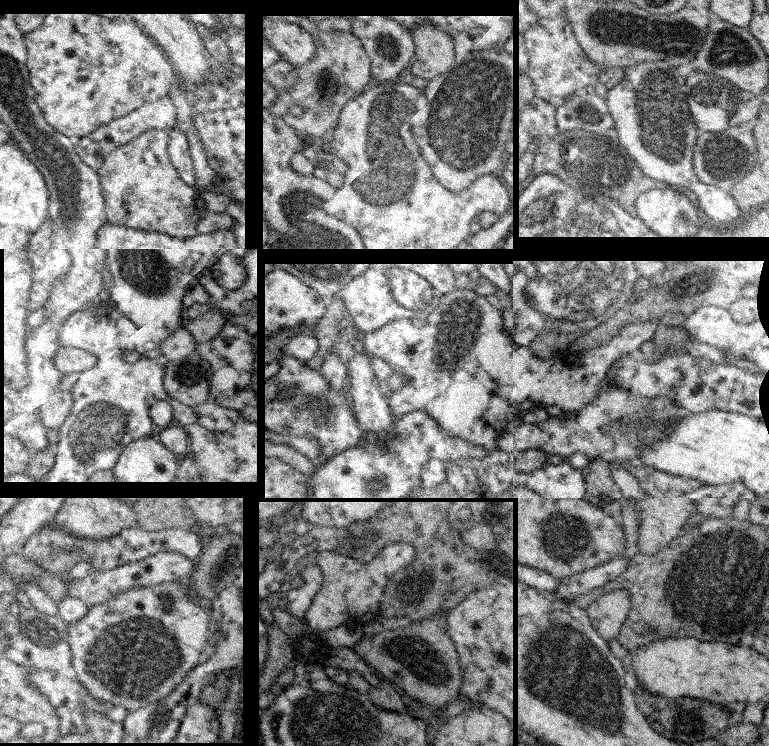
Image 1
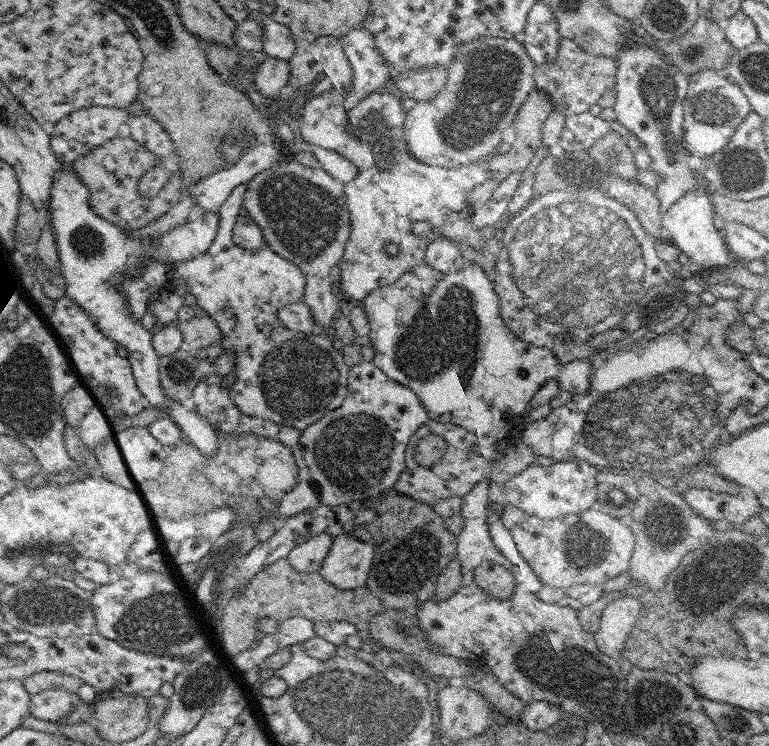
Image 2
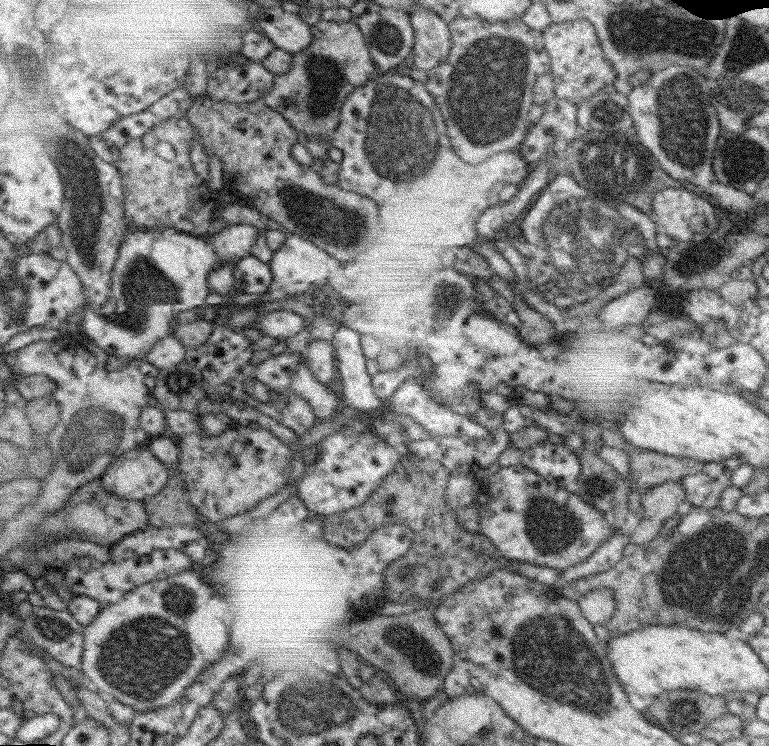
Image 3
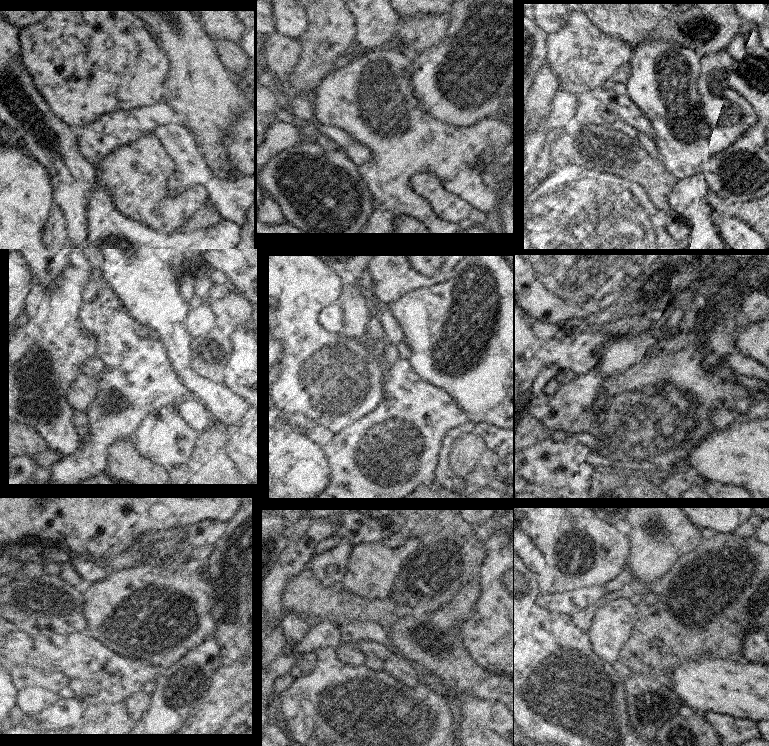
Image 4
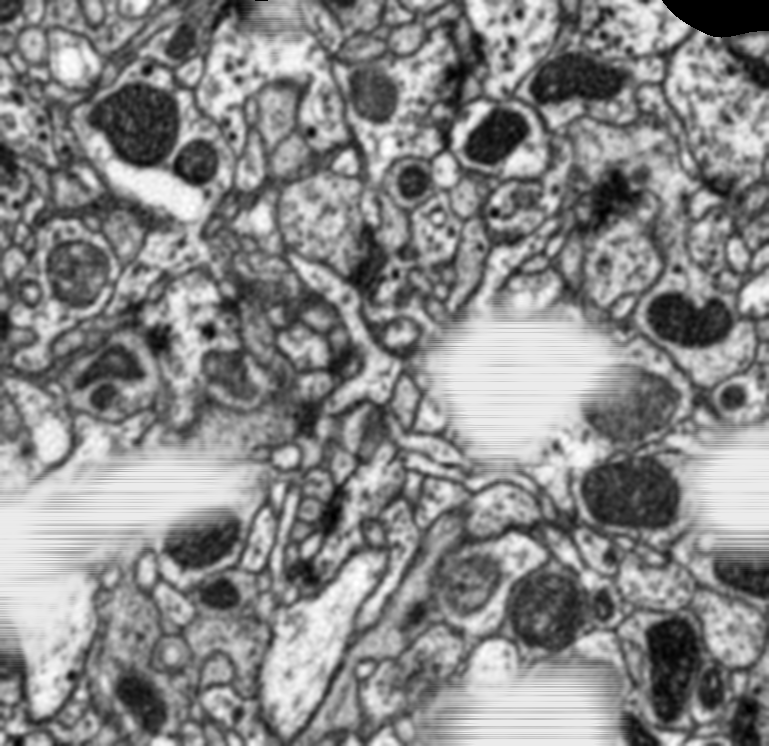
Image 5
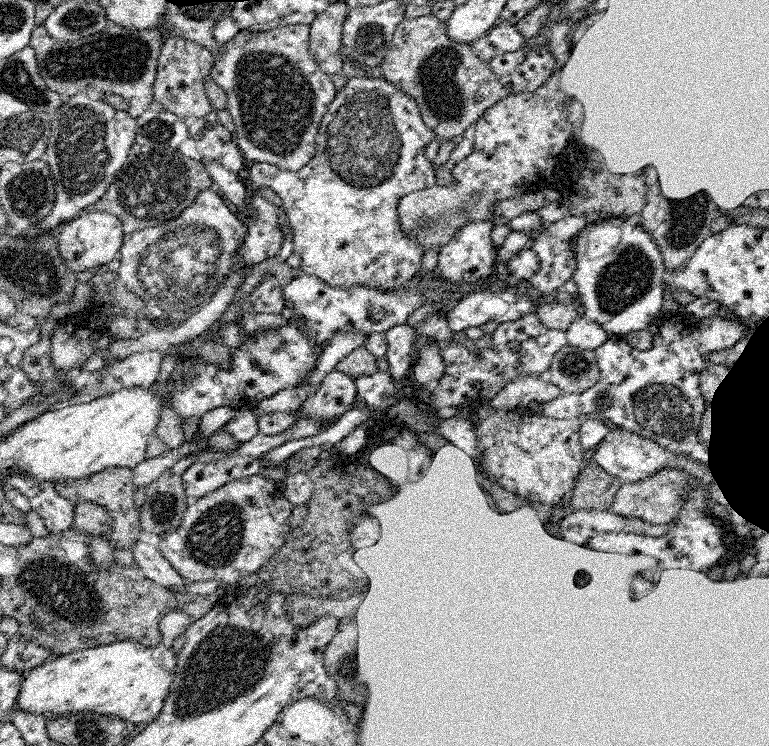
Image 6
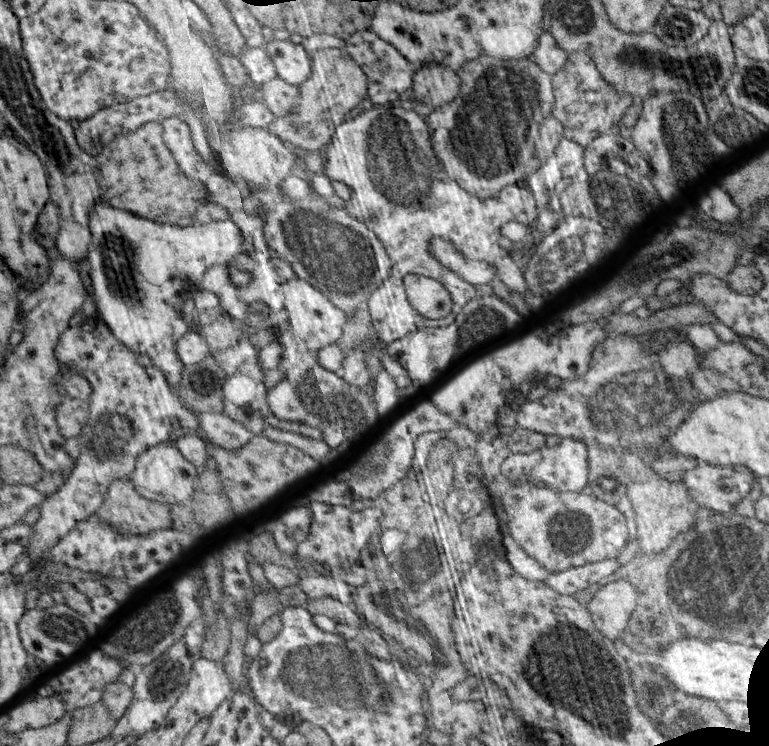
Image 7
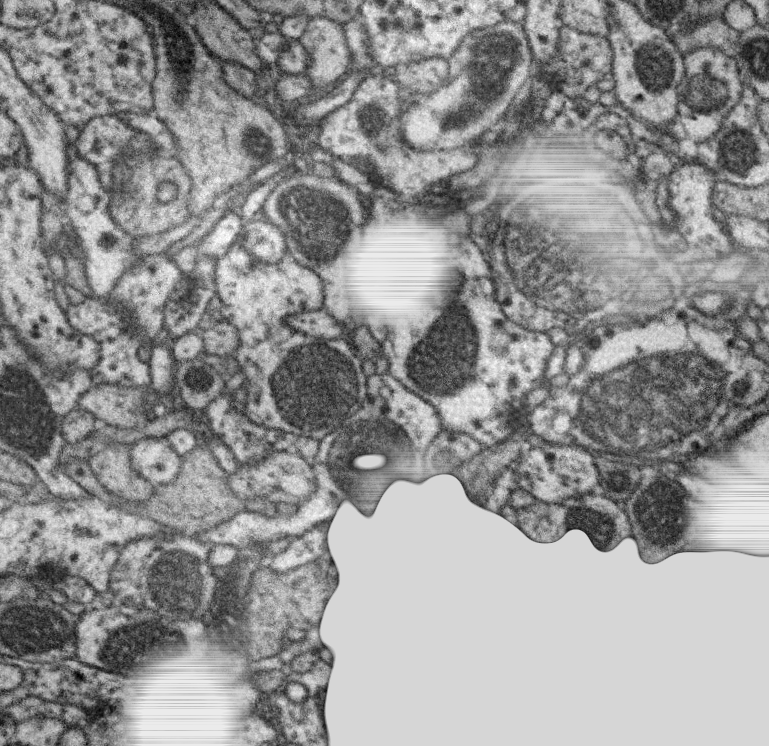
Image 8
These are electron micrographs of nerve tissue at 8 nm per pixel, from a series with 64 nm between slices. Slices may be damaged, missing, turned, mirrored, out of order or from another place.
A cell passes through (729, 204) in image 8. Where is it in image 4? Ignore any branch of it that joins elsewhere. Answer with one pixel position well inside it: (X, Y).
(767, 215)

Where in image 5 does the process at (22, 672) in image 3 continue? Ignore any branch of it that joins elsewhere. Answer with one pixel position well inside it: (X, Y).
(66, 12)

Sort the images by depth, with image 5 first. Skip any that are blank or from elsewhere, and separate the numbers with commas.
5, 6, 3, 1, 7, 4, 2, 8

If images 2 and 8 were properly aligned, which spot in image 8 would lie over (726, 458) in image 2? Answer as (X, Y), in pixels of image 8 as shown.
(722, 443)

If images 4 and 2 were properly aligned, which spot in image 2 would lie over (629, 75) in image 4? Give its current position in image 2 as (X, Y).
(616, 101)

